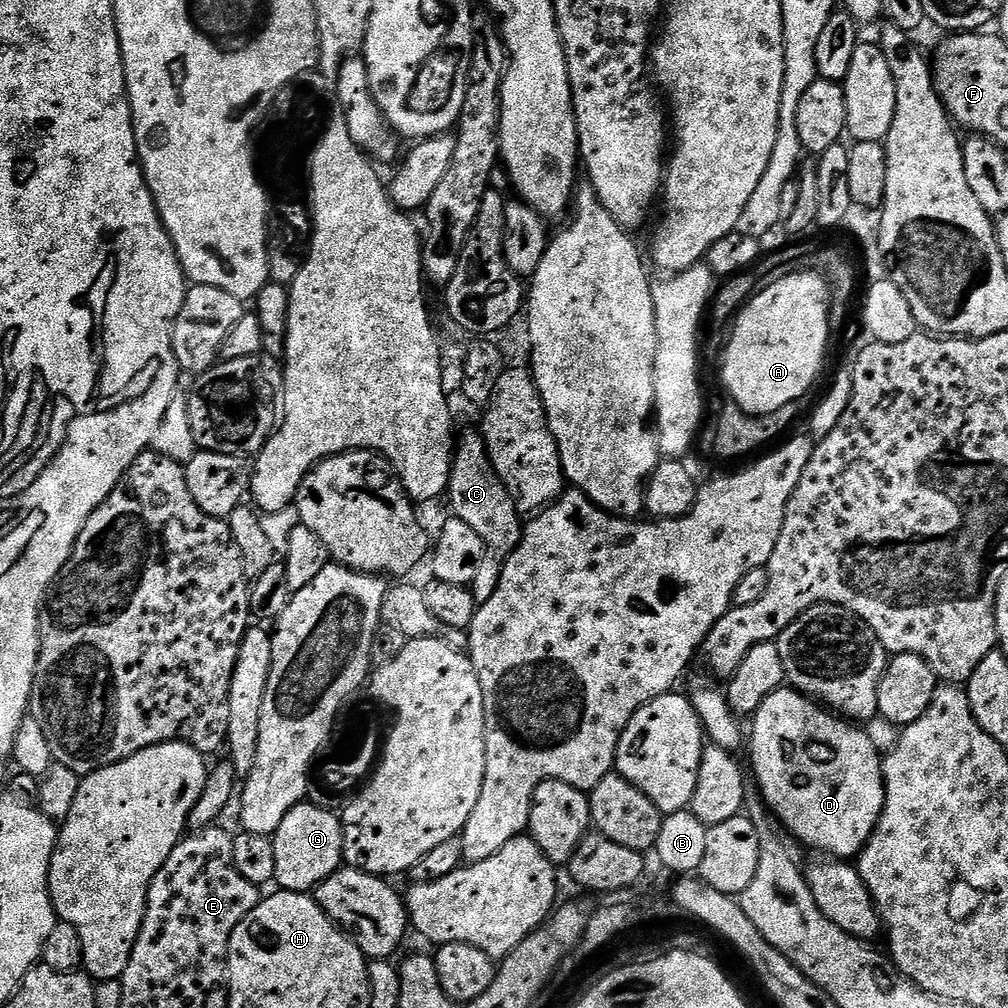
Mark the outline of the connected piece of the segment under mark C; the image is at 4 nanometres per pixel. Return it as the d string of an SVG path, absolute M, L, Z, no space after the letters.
M479 431L468 432L461 440L459 437L454 448L452 473L446 496L447 499L452 499L455 517L466 522L468 526L474 526L474 530L478 530L478 534L484 540L484 561L478 570L478 578L474 578L470 586L477 605L484 604L486 598L490 598L490 594L494 594L498 586L504 561L518 546L522 531L522 512L507 485L500 480L500 475L488 456L483 435Z

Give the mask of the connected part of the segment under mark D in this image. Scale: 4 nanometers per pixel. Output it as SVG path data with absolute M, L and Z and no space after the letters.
M781 686L769 694L766 702L762 702L762 706L754 713L752 722L752 732L750 728L752 768L756 771L756 780L760 783L761 790L764 791L764 796L762 795L763 803L768 805L777 821L785 829L788 827L798 839L809 844L810 847L821 848L824 851L821 853L831 854L836 858L859 857L861 850L866 846L866 842L874 834L874 830L878 826L880 815L884 809L884 765L882 763L882 754L874 746L874 742L870 742L867 731L863 727L857 726L855 723L833 714L827 707L821 706L815 699L809 698L805 693L799 690L793 690L788 686Z

